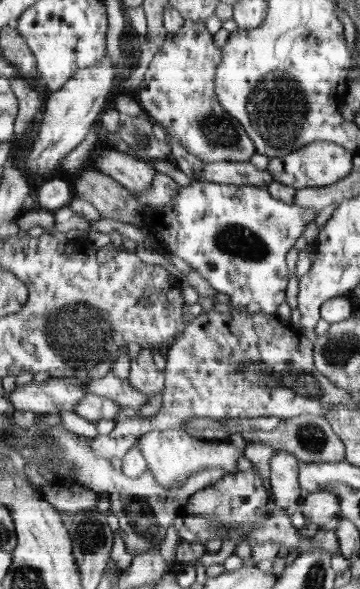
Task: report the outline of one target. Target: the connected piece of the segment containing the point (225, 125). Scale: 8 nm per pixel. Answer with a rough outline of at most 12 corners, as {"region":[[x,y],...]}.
{"region":[[185,20],[136,99],[201,161],[257,152],[217,96],[222,51]]}

